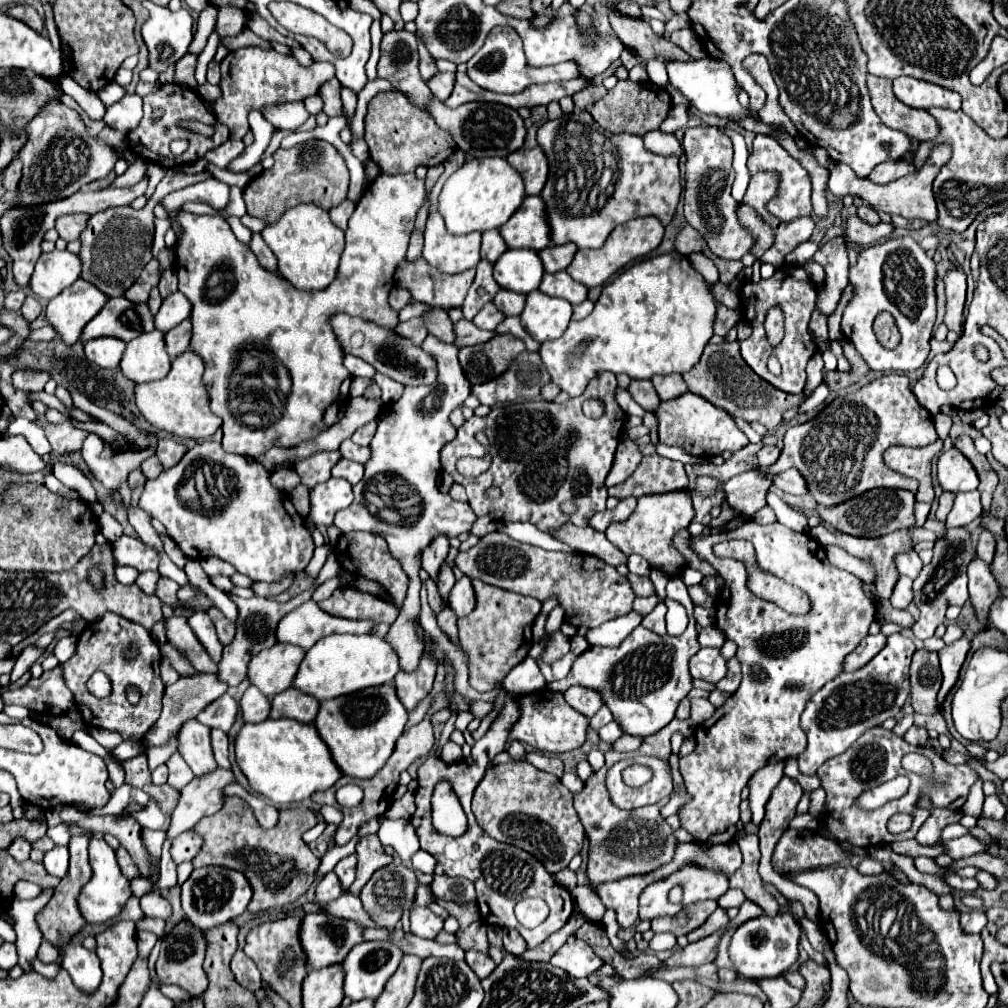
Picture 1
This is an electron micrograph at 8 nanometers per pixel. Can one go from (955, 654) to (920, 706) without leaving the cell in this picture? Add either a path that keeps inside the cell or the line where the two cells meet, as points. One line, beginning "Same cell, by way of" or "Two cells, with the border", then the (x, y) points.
Two cells, with the border (937, 652), (941, 672), (943, 675), (943, 681), (940, 690), (937, 694), (937, 706), (939, 706), (940, 709)

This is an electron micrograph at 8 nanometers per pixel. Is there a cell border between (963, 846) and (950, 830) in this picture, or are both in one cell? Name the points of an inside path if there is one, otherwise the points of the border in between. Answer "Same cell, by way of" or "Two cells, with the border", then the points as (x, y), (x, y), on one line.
Two cells, with the border (943, 841), (952, 840), (969, 834)

